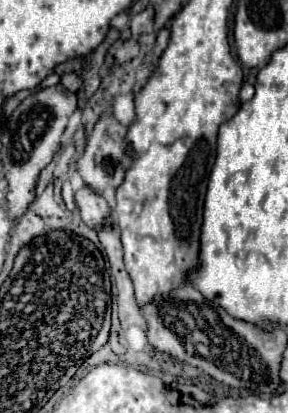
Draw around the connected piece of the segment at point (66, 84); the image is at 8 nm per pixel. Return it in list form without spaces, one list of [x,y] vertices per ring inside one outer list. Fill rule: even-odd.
[[[65,74],[61,80],[61,86],[71,92],[77,92],[83,86],[83,78],[79,74]]]

